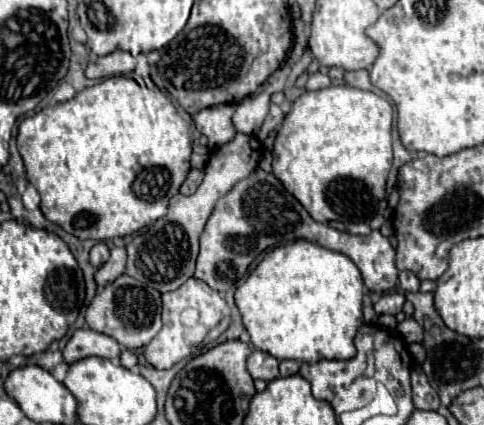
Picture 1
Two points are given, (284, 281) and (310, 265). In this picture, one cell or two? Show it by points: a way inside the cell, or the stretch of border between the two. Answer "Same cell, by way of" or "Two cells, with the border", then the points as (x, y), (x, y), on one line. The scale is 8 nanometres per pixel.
Same cell, by way of (298, 267)

